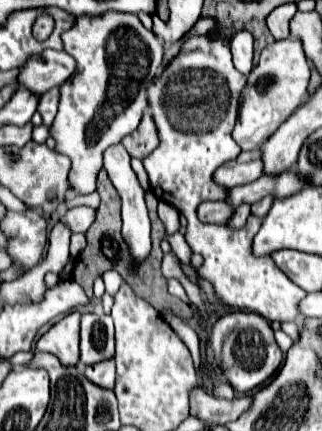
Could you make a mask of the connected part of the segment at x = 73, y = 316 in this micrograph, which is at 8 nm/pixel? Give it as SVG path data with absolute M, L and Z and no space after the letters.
M71 312L51 326L37 340L37 350L55 354L65 366L75 366L79 362L79 316L79 312Z

